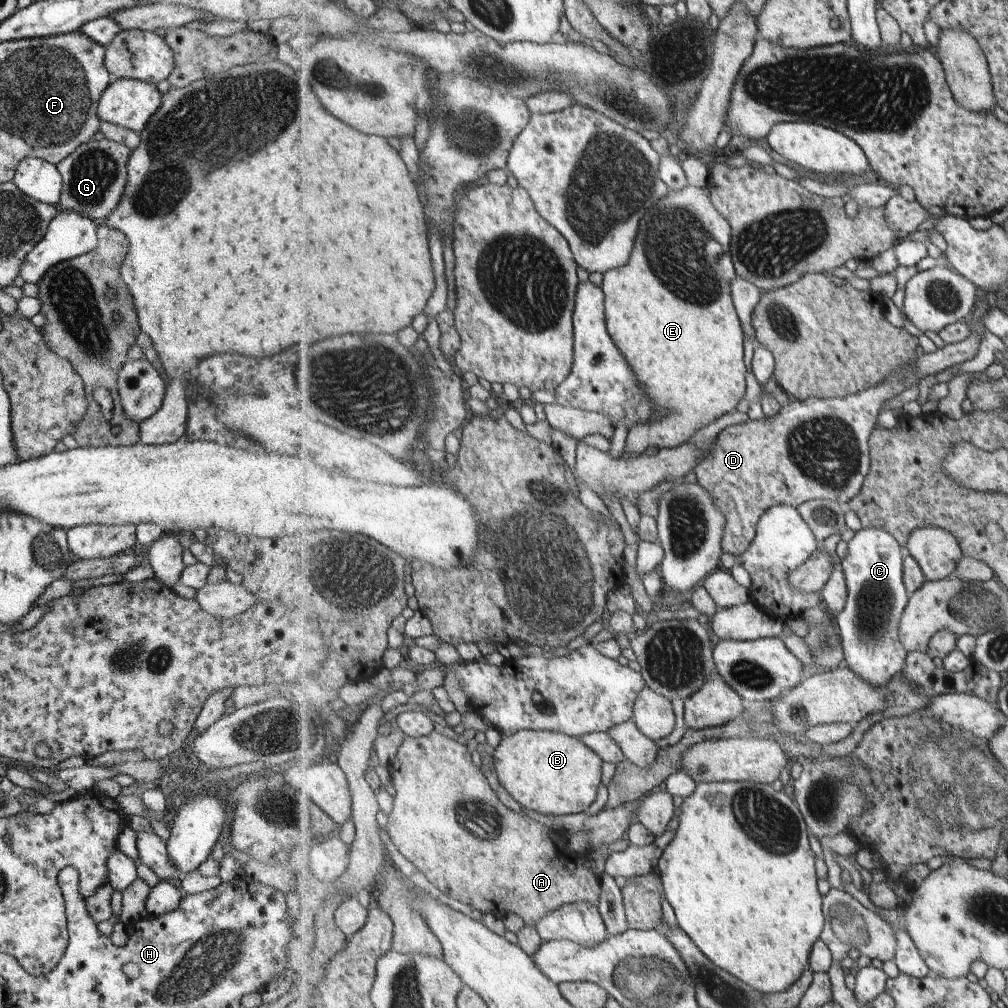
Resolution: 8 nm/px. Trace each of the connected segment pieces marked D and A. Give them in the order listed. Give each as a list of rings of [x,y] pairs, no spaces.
[[[901,369],[889,375],[884,383],[861,393],[846,397],[820,399],[810,397],[804,401],[794,400],[783,406],[773,418],[749,420],[720,431],[719,440],[694,470],[697,482],[706,488],[716,500],[727,519],[723,539],[723,550],[739,560],[756,537],[759,521],[775,505],[791,505],[795,508],[813,499],[827,499],[848,503],[862,491],[867,475],[870,474],[870,436],[877,425],[879,412],[885,402],[895,404],[898,394],[907,390],[908,374]]]
[[[435,730],[419,738],[407,736],[402,742],[397,756],[389,764],[388,770],[393,776],[395,795],[393,798],[392,811],[388,815],[387,834],[390,836],[395,846],[397,846],[398,851],[411,862],[413,862],[417,856],[429,856],[429,858],[425,860],[427,878],[436,885],[439,885],[439,888],[442,888],[443,892],[447,892],[447,894],[451,894],[452,897],[455,897],[455,900],[468,902],[473,908],[480,912],[492,912],[498,917],[515,916],[517,913],[525,924],[530,927],[535,927],[539,921],[542,921],[547,915],[550,915],[567,903],[585,901],[598,906],[600,894],[602,893],[602,884],[599,876],[596,876],[591,871],[587,856],[575,856],[575,854],[569,852],[566,840],[561,839],[560,835],[554,834],[548,827],[541,824],[541,822],[536,822],[527,817],[527,815],[519,814],[507,808],[498,794],[493,792],[493,788],[491,788],[491,784],[487,782],[483,770],[481,770],[479,766],[475,766],[475,762],[473,762],[473,758],[471,758],[471,746],[469,744],[461,744],[461,742],[457,742],[455,738],[448,738],[447,736],[443,736],[443,734],[435,732]]]

